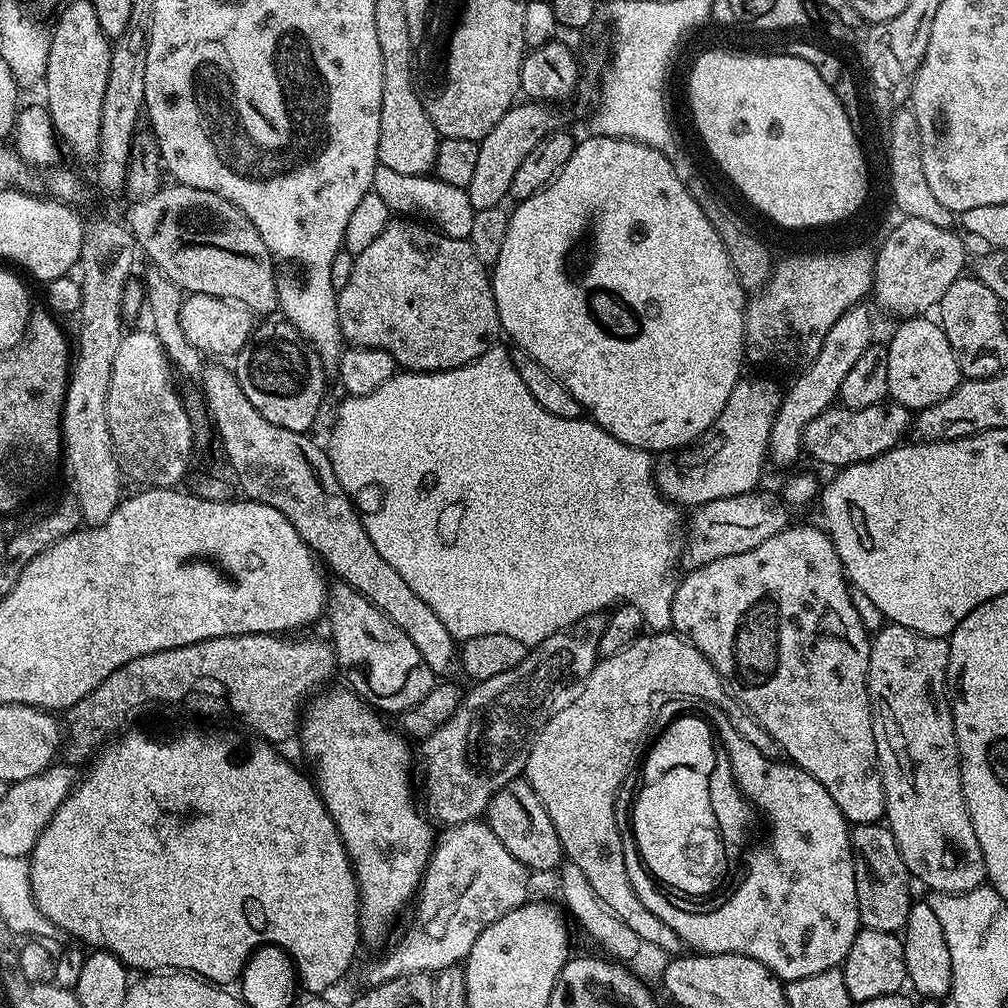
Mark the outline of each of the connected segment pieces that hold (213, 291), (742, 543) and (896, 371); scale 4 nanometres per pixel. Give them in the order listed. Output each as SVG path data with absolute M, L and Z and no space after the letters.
M173 183L171 187L159 187L155 193L143 197L139 202L136 202L138 204L129 210L126 227L132 231L132 237L136 239L137 249L143 255L145 252L152 259L151 263L160 269L162 274L165 275L165 278L176 284L185 293L191 294L197 292L198 294L217 296L223 300L237 300L240 304L245 304L248 307L248 311L253 314L259 314L259 312L268 312L264 314L275 313L278 308L276 302L276 264L272 260L270 250L266 250L266 242L262 242L262 234L258 234L258 230L252 225L250 218L246 218L246 214L242 214L242 210L238 210L238 206L226 202L226 198L222 198L210 190L198 190L194 186L186 186L185 184L178 183Z
M755 490L736 497L718 498L714 502L706 502L695 509L692 517L686 520L686 535L682 540L679 567L684 570L701 568L704 564L714 562L718 558L730 558L734 554L746 554L746 550L754 550L766 542L766 538L774 538L784 528L789 527L789 505L779 495L762 490Z
M921 314L899 321L892 341L887 341L886 378L888 394L895 403L909 410L919 410L942 402L961 382L958 358L946 338L944 329L935 319Z

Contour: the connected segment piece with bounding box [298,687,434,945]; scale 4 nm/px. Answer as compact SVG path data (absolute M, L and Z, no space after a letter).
M347 687L331 688L324 690L329 692L313 695L303 709L298 741L316 767L316 790L330 818L334 818L334 824L338 826L356 874L356 885L360 891L360 939L365 945L380 944L387 938L396 915L407 906L408 899L411 896L413 899L420 891L420 882L434 847L434 824L418 803L417 789L416 792L412 789L412 776L408 771L412 768L414 748L408 745L411 744L409 737L395 727L392 729L384 721L387 719L365 697Z

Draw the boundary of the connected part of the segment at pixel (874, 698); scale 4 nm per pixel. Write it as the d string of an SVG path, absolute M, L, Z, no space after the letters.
M889 623L871 637L870 662L868 663L868 700L872 703L872 729L876 739L876 759L878 775L884 785L884 815L888 829L894 834L894 842L898 842L898 850L902 854L902 862L906 862L909 873L917 881L928 887L932 892L969 892L985 883L984 855L982 846L978 846L978 838L974 834L974 826L970 822L968 807L964 801L964 791L960 781L960 754L956 751L956 731L952 725L952 710L949 697L946 695L948 679L948 659L950 650L948 642L942 636L923 636L909 628Z

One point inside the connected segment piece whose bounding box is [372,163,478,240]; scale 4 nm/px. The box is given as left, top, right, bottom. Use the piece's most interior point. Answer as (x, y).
(449, 207)

